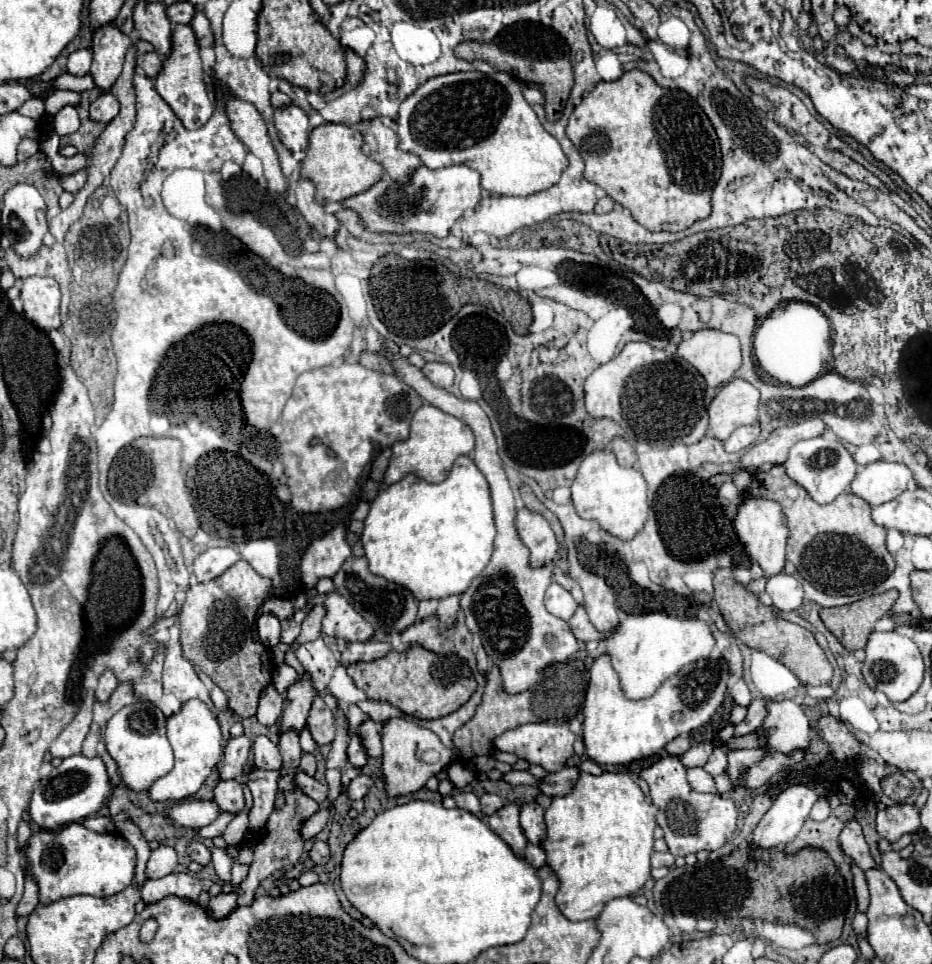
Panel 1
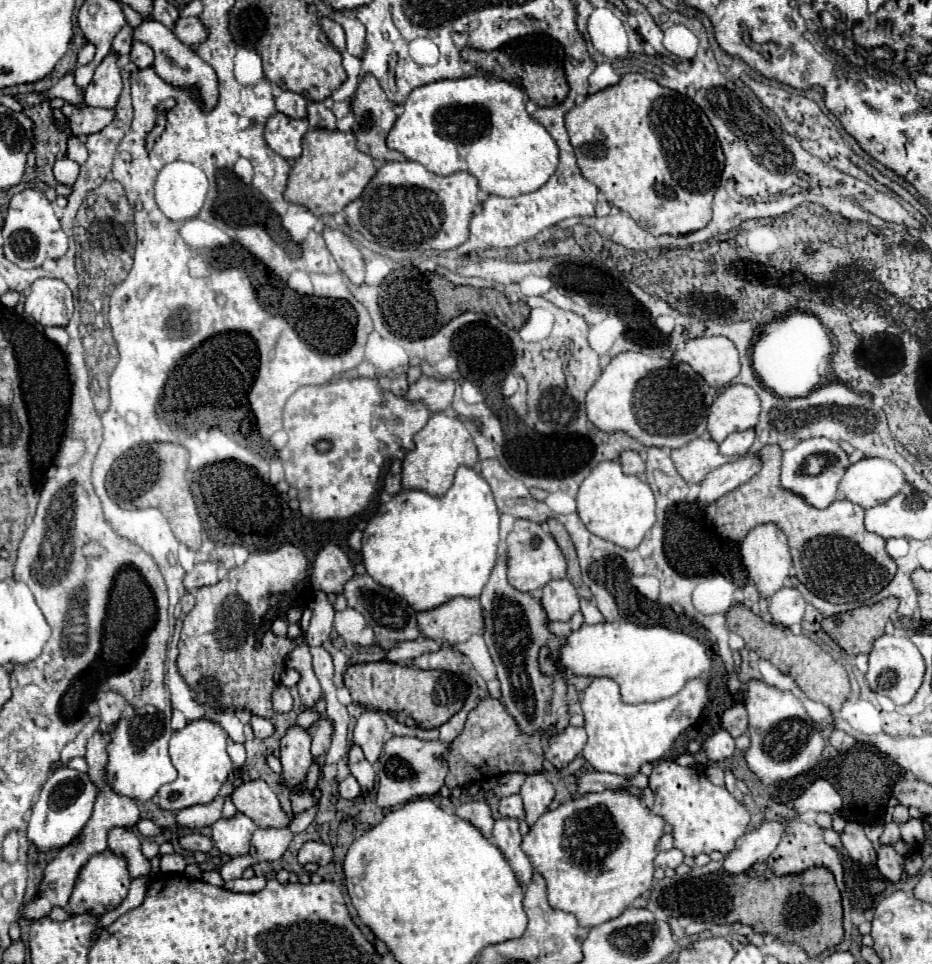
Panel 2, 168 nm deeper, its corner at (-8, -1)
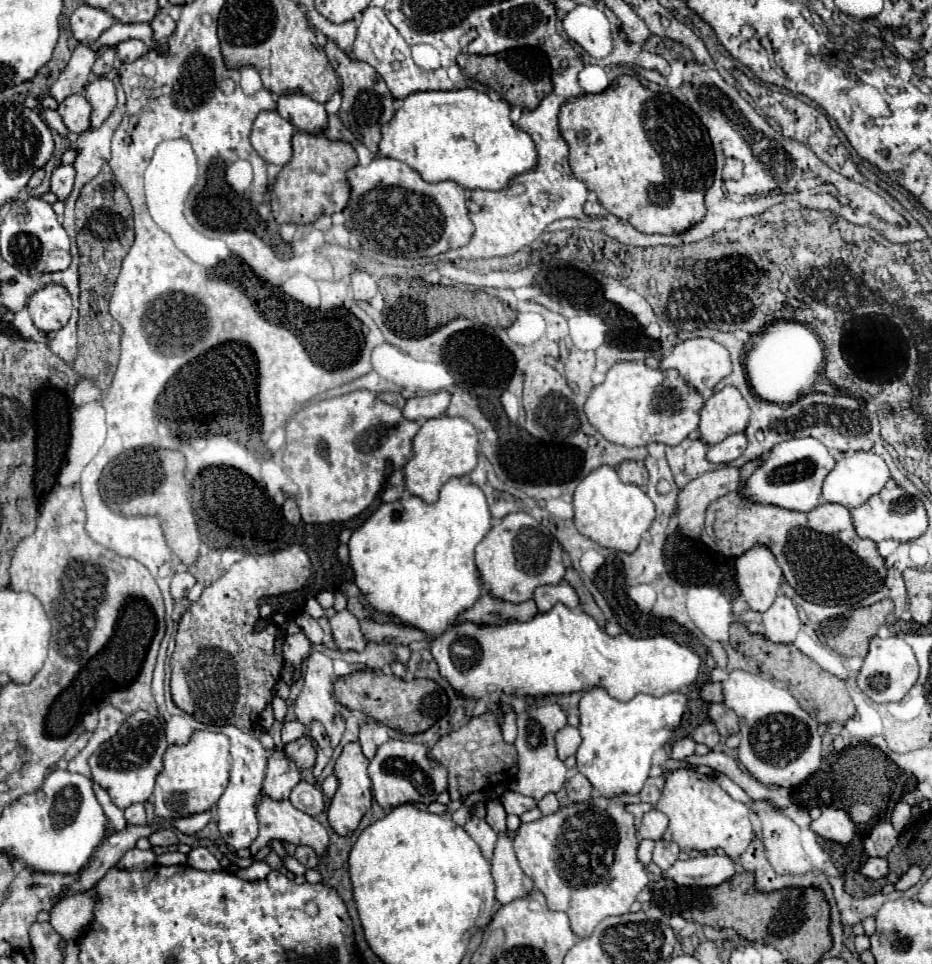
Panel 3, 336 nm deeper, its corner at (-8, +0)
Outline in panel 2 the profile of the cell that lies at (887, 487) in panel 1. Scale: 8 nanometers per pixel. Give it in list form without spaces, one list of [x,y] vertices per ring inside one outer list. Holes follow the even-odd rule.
[[[862,458],[850,464],[838,484],[838,492],[862,508],[872,508],[896,496],[904,484],[904,472],[890,460]]]

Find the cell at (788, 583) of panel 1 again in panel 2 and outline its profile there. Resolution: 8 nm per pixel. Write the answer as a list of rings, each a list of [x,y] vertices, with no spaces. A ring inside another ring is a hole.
[[[782,588],[768,600],[770,622],[776,626],[794,626],[800,624],[804,616],[806,602],[796,588]]]

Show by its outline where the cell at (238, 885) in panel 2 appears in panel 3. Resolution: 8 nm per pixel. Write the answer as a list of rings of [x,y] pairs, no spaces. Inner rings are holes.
[[[254,861],[250,867],[240,869],[236,875],[238,875],[240,879],[244,879],[244,881],[262,881],[262,879],[268,877],[270,871],[272,871],[272,869],[270,869],[264,861]]]

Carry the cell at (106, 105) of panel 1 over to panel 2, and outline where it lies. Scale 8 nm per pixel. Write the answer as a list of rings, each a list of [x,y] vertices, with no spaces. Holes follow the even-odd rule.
[[[64,104],[62,112],[66,114],[70,128],[76,136],[88,136],[94,132],[100,132],[104,126],[108,126],[114,118],[114,110],[106,108],[90,108],[86,104]]]

